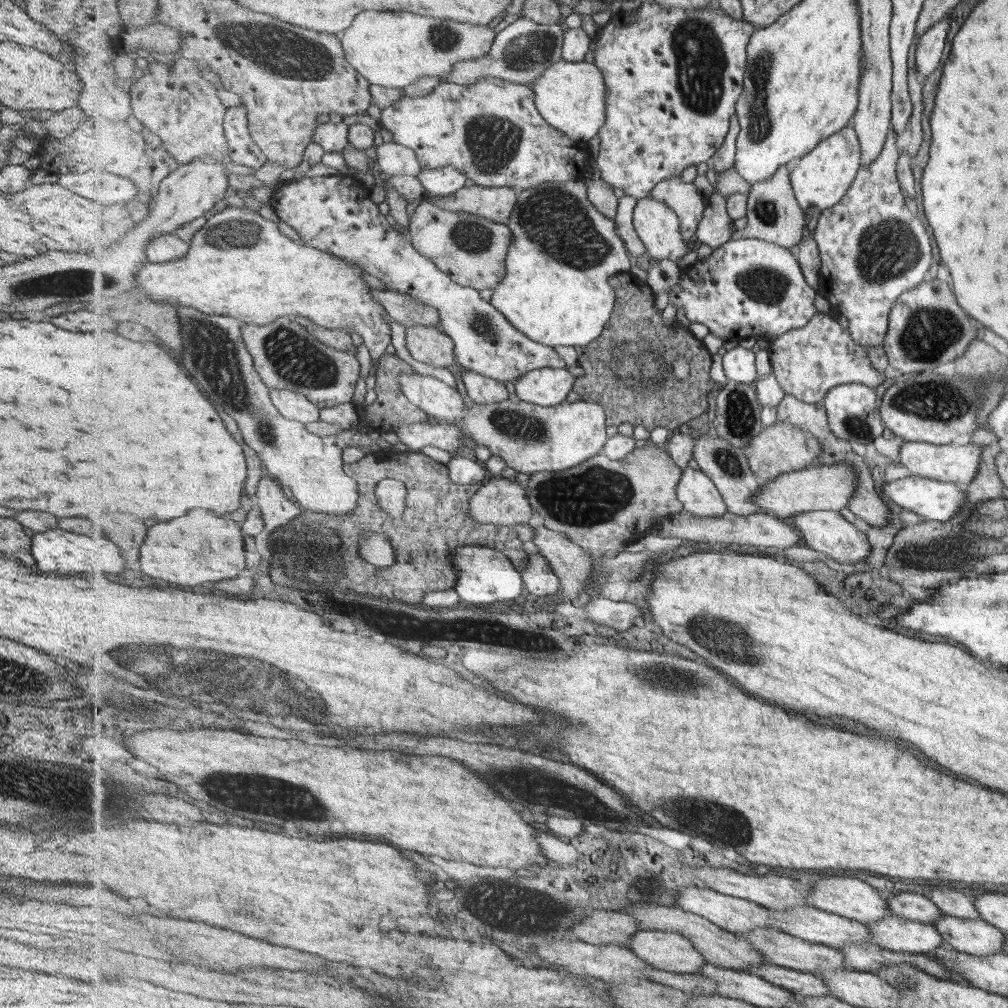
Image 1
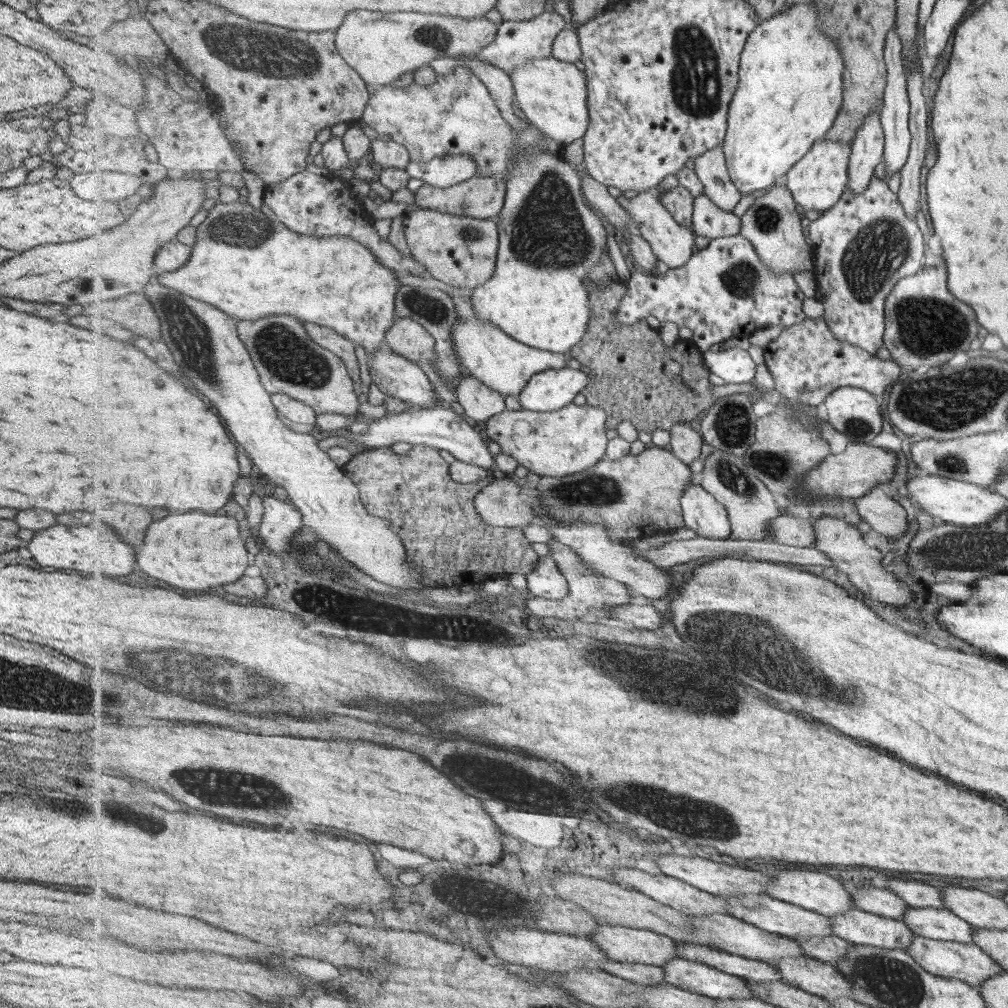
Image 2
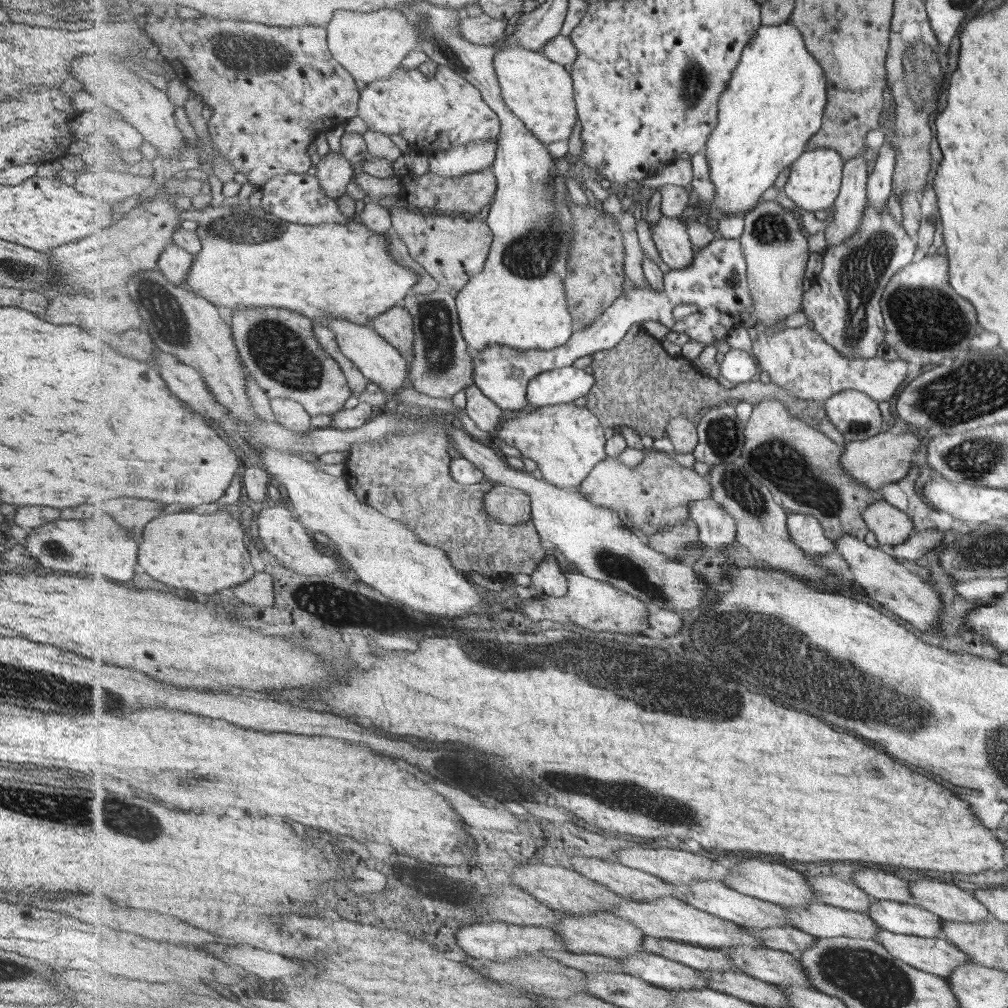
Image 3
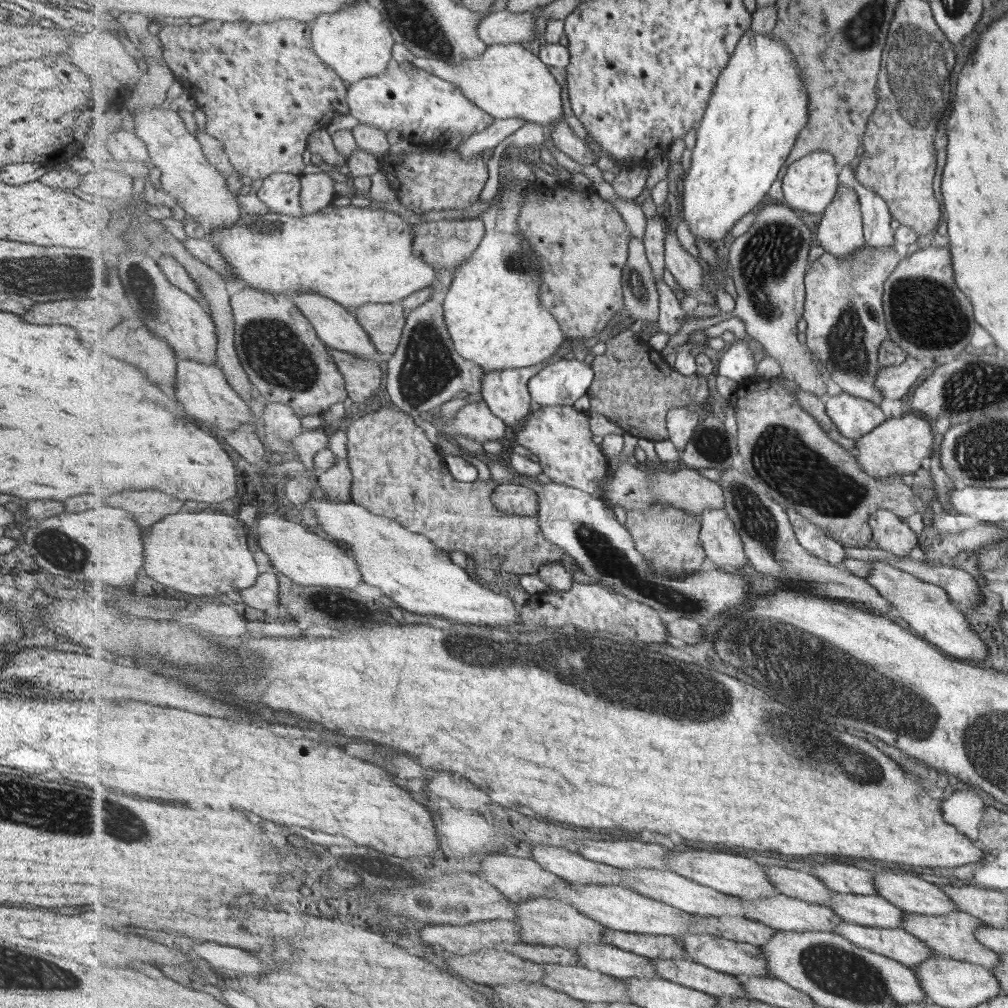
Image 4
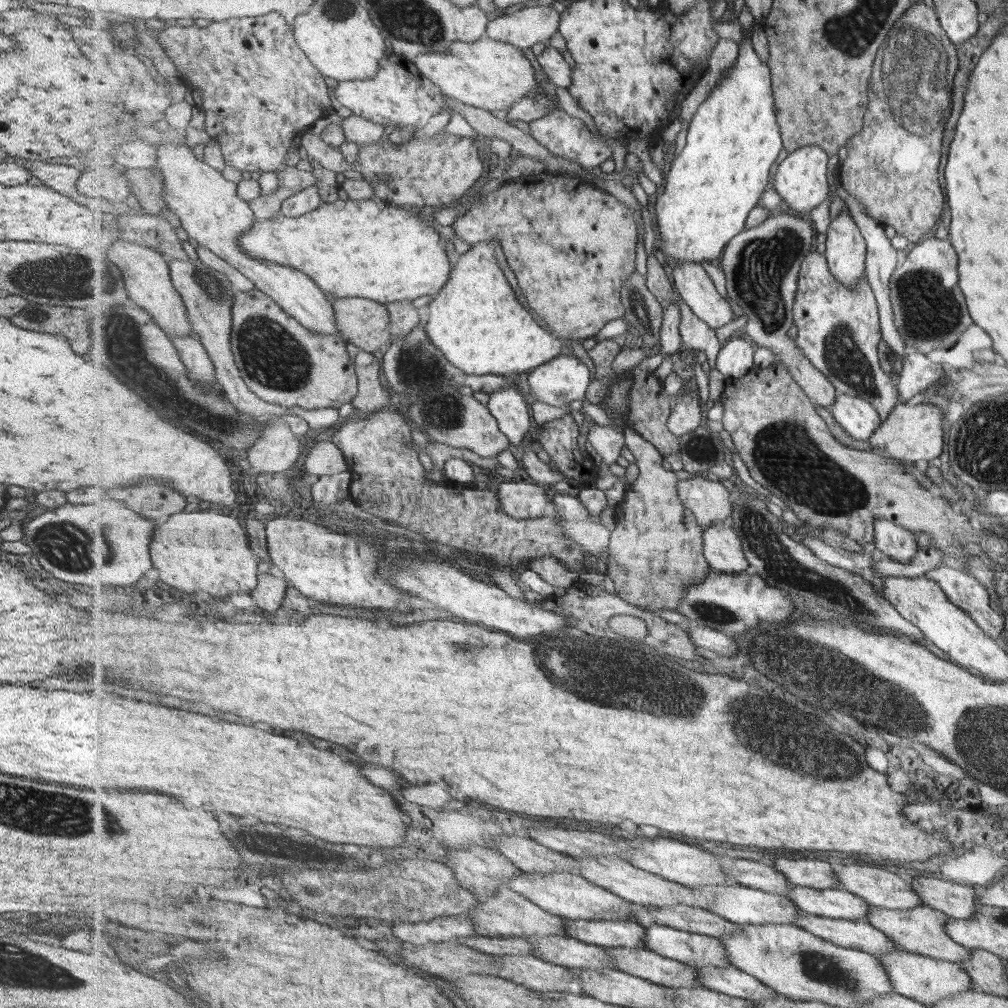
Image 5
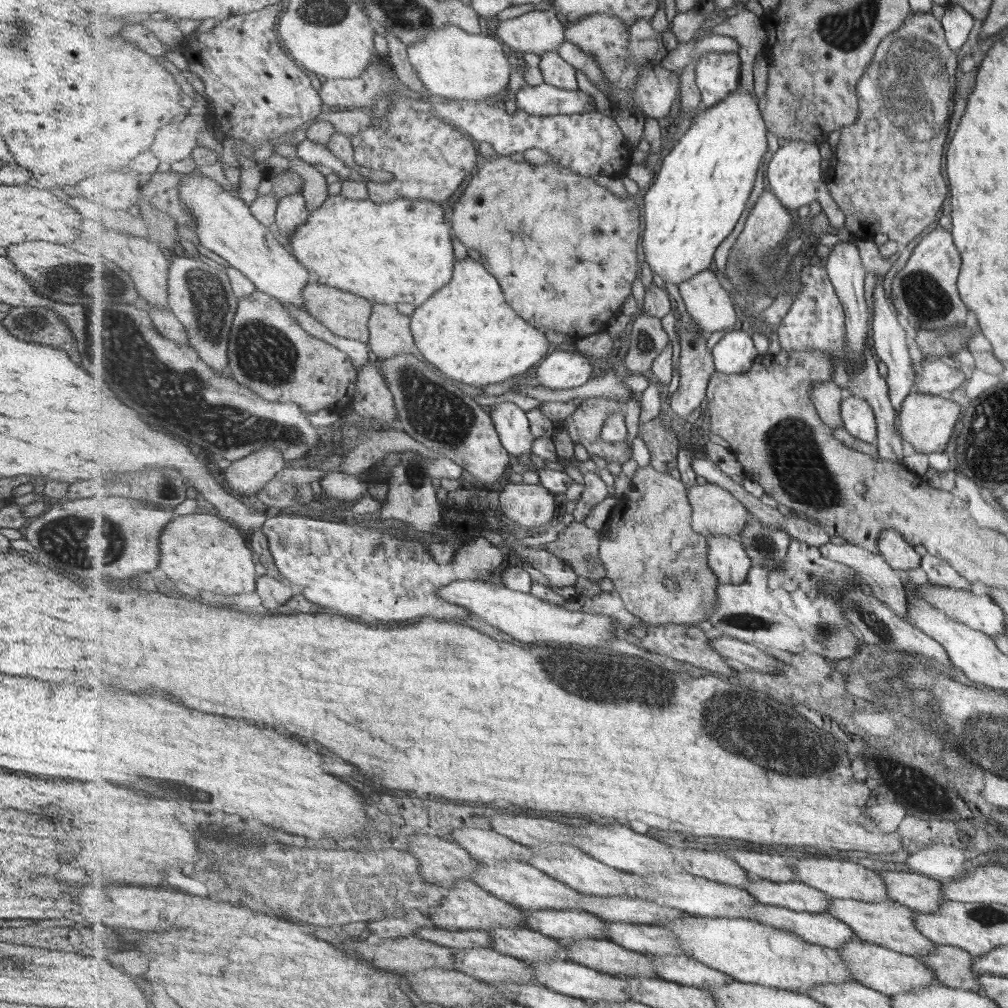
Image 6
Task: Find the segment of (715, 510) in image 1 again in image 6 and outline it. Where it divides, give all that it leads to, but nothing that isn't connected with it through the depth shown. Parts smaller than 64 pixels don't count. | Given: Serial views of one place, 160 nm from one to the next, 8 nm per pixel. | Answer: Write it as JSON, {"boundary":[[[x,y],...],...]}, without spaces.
{"boundary":[[[715,535],[708,538],[709,566],[718,577],[720,584],[743,584],[753,568],[752,557],[745,551],[744,543],[739,538],[727,535]]]}

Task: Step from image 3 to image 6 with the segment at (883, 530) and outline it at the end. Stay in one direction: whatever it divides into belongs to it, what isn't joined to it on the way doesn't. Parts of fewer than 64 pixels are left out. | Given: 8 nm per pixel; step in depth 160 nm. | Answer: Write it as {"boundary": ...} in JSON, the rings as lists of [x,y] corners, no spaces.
{"boundary":[[[888,528],[880,536],[880,553],[891,568],[906,574],[914,568],[922,567],[922,557],[915,552],[901,531]]]}

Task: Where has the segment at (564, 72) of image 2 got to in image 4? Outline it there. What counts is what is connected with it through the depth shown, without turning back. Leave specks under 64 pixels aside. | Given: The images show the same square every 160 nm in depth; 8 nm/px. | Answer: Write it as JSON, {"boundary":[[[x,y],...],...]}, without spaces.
{"boundary":[[[519,43],[488,45],[488,50],[475,60],[456,62],[416,57],[413,63],[442,80],[455,84],[481,110],[496,119],[517,118],[545,126],[551,132],[553,124],[563,119],[563,88],[551,74],[551,67],[539,54]]]}

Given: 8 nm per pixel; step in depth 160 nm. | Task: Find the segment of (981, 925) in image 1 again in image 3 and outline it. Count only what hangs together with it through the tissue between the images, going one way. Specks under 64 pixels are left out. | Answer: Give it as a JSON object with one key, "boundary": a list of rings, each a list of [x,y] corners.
{"boundary":[[[872,900],[872,907],[867,912],[869,916],[882,928],[897,934],[909,934],[925,938],[941,938],[942,936],[942,918],[937,913],[919,905],[913,905],[911,902],[895,902],[893,900]]]}

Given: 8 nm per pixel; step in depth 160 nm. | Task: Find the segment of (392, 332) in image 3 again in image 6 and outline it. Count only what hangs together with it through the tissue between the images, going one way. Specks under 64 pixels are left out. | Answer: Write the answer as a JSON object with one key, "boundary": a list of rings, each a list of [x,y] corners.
{"boundary":[[[320,282],[309,283],[305,287],[304,297],[306,300],[304,304],[305,310],[311,313],[317,322],[321,322],[332,333],[335,333],[338,337],[359,340],[369,344],[370,338],[372,338],[369,323],[373,314],[374,302],[364,296],[359,296],[334,286],[327,286]]]}

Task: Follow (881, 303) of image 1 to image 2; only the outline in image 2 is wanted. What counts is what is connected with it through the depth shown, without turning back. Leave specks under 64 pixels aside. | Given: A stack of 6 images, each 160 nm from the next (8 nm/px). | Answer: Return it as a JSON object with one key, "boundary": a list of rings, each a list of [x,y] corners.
{"boundary":[[[874,176],[871,184],[863,192],[856,193],[848,189],[836,206],[827,210],[810,225],[808,237],[815,246],[816,259],[813,271],[818,277],[819,286],[815,298],[825,308],[823,318],[830,324],[838,339],[849,341],[876,355],[884,347],[888,296],[901,279],[917,273],[925,256],[925,242],[919,224],[907,216],[905,208],[901,206],[900,196],[891,192],[887,181]]]}

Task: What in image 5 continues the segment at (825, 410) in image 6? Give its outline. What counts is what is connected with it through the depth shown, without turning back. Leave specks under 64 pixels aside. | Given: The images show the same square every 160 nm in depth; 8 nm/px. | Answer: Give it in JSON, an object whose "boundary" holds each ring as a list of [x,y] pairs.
{"boundary":[[[775,211],[769,220],[755,228],[746,228],[729,242],[724,248],[721,269],[727,280],[729,297],[736,301],[748,318],[744,327],[746,334],[758,347],[772,351],[792,372],[816,406],[831,408],[839,394],[835,385],[789,336],[789,330],[796,322],[794,306],[800,290],[800,272],[806,256],[814,251],[816,234],[813,224],[805,216],[795,218]]]}

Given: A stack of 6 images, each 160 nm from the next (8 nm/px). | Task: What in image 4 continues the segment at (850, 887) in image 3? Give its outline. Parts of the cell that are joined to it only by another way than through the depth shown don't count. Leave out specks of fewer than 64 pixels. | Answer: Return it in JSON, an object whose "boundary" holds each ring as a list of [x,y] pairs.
{"boundary":[[[767,862],[765,868],[780,894],[794,896],[812,904],[827,905],[837,893],[815,874],[783,868],[771,862]]]}

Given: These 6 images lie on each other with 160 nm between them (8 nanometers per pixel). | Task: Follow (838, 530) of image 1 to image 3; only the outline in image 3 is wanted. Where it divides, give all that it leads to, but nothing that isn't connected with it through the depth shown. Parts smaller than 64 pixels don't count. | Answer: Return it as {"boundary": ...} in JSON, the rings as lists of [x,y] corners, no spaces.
{"boundary":[[[853,533],[840,536],[835,540],[835,543],[836,551],[851,565],[853,580],[865,589],[869,599],[877,601],[885,609],[907,621],[921,633],[924,633],[923,630],[927,630],[927,632],[933,630],[935,632],[938,629],[941,600],[937,592],[924,582],[920,575],[911,574],[895,557],[885,554],[883,550],[879,549],[879,546],[869,546],[867,542]]]}

